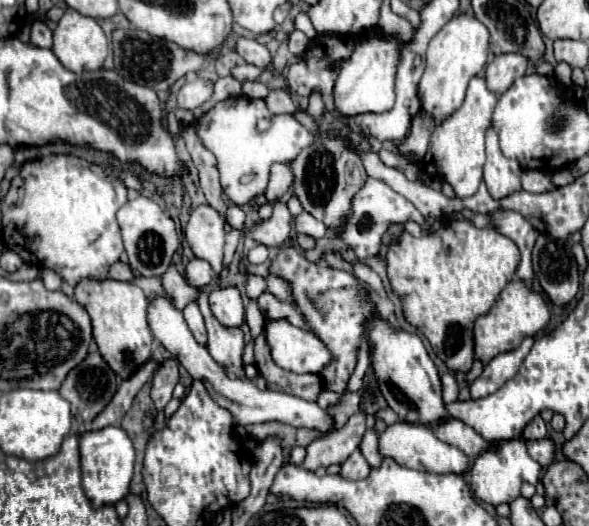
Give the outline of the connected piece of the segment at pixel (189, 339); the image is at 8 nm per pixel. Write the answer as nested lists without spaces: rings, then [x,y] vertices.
[[[156,296],[150,306],[148,306],[148,324],[152,336],[186,368],[186,372],[194,378],[200,380],[210,398],[224,410],[232,414],[232,420],[236,426],[248,426],[248,424],[258,424],[258,422],[268,422],[268,420],[278,420],[282,424],[292,424],[292,426],[304,426],[304,428],[316,428],[320,432],[330,432],[332,430],[332,418],[322,410],[316,402],[306,402],[298,396],[290,396],[284,392],[268,392],[260,390],[254,382],[244,382],[244,380],[232,380],[226,376],[224,368],[214,362],[214,358],[208,354],[208,350],[200,344],[196,344],[182,312],[172,304],[170,298],[166,296]]]

